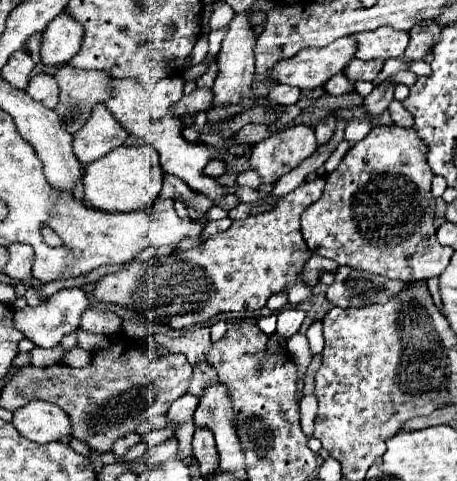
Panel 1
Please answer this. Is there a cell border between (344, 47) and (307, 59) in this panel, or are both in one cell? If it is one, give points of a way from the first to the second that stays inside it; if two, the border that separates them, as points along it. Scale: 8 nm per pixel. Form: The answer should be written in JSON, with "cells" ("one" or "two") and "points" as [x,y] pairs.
{"cells":"one","points":[[331,57]]}

